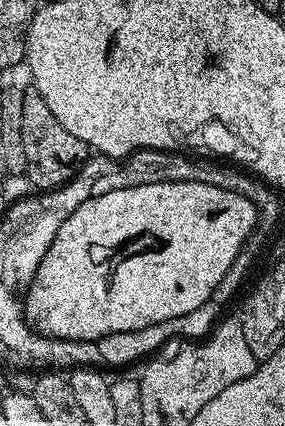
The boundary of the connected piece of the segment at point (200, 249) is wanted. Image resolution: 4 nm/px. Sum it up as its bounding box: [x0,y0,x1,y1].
[24,183,258,343]

